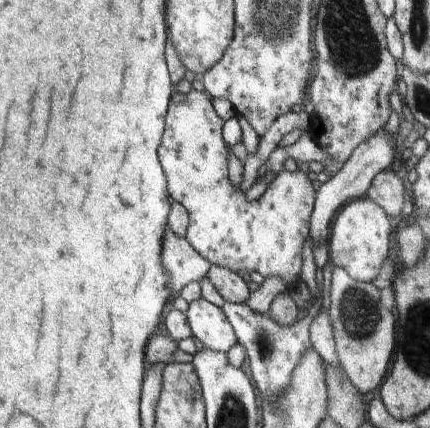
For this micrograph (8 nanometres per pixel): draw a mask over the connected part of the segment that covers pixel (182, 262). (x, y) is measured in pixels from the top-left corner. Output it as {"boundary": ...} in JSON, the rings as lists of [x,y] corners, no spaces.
{"boundary":[[[168,226],[164,229],[160,258],[171,295],[204,278],[211,266],[185,238],[176,236]]]}

